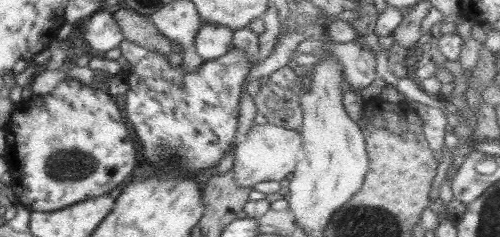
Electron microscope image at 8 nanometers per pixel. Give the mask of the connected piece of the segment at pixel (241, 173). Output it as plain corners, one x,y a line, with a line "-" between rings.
271,123
254,124
247,134
236,134
233,180
239,188
254,188
257,182
281,182
296,170
303,155
302,136
298,130
289,130

